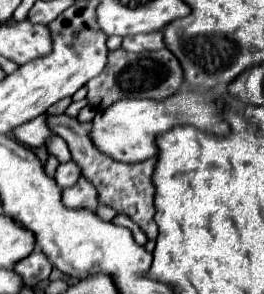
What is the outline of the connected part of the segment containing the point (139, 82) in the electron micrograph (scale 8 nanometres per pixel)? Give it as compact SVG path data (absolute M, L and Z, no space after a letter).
M116 49L116 51L110 51L108 53L108 65L106 69L90 79L86 83L88 87L88 103L96 109L96 111L102 111L102 109L108 109L114 101L120 101L120 99L128 99L128 97L134 97L134 99L166 99L170 95L174 95L182 81L182 67L178 65L178 59L168 51L168 49L160 49L160 51L150 51L150 53L130 53L126 49Z

